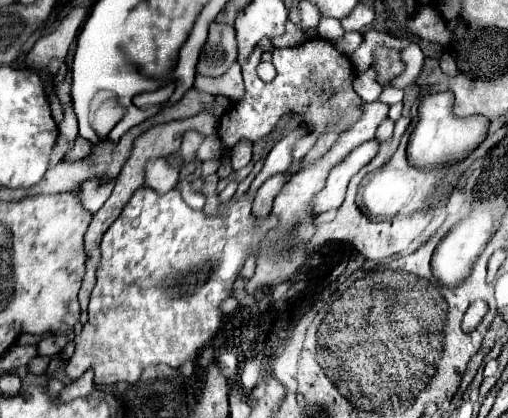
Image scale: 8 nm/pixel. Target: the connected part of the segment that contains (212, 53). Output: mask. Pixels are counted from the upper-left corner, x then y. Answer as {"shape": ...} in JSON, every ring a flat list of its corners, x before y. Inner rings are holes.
{"shape":[[218,21,210,23,206,45,200,53,196,71,206,77,218,77,230,69,238,57,236,31,232,25,222,25]]}

